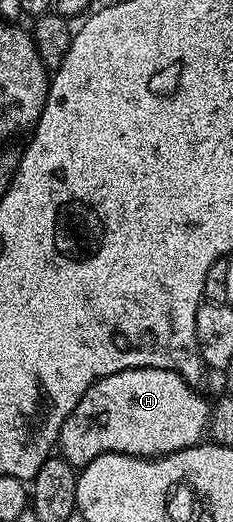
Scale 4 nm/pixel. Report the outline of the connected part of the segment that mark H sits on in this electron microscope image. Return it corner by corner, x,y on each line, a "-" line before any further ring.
126,369
125,371
117,371
113,375
105,375
100,381
94,381
89,387
89,391
85,391
85,395
81,395
81,399
75,402
73,411
65,419
59,432
58,452
69,464
82,467
93,459
97,459
97,455
105,455
106,453
124,453
134,457
164,457
170,453
175,453
178,449
187,449
191,445
198,445
204,440
209,429
209,402
207,403
206,399
197,393
199,392
188,385
187,380
182,375
174,373
171,369

